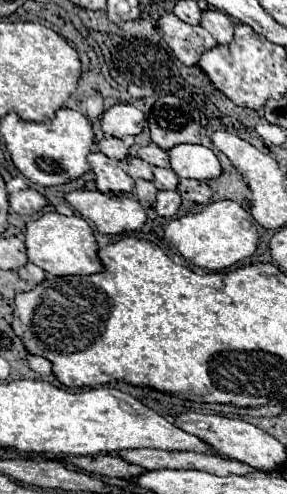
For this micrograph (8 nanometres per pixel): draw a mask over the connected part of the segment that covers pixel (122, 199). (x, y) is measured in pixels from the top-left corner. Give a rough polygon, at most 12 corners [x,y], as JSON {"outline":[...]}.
{"outline":[[77,190],[65,200],[103,234],[139,230],[147,214],[129,194]]}

